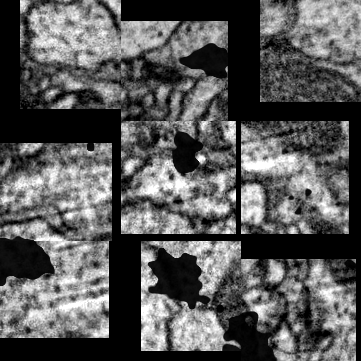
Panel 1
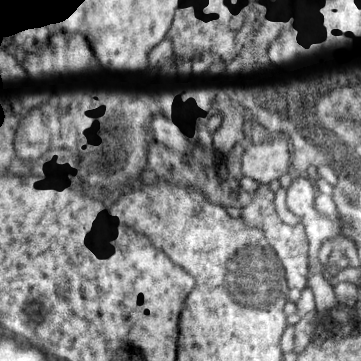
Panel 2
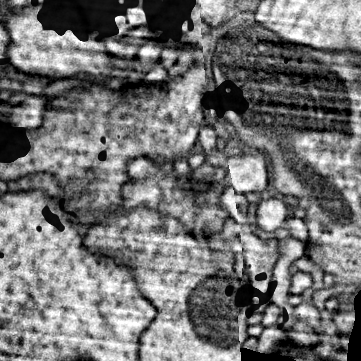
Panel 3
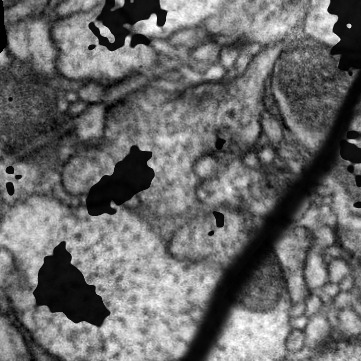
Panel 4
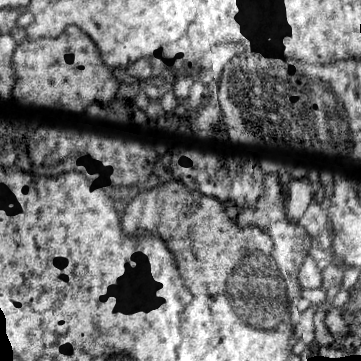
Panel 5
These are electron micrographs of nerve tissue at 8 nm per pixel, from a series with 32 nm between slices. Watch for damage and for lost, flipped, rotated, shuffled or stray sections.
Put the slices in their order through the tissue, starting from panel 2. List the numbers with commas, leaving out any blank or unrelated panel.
2, 3, 4, 5, 1

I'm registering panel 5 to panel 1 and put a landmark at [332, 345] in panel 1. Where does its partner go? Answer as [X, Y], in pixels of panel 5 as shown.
[358, 280]

